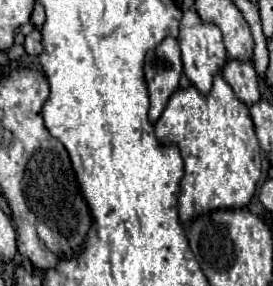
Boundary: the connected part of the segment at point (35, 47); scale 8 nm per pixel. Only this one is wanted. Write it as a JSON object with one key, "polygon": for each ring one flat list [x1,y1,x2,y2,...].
{"polygon":[[34,29,34,31,30,31,28,35,26,35,26,41,24,41,24,49,26,49,26,53,28,55,40,55,40,51,42,51,42,43,40,43,40,39,42,39,42,35,40,35,40,31,38,29]]}

